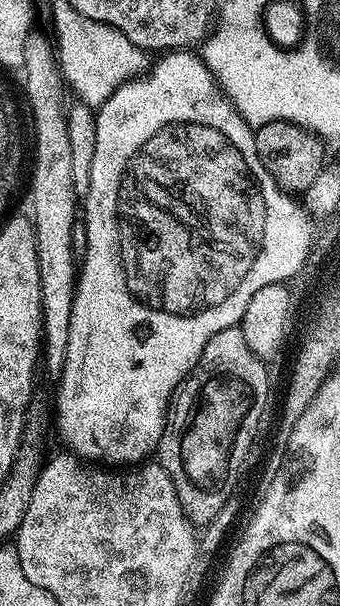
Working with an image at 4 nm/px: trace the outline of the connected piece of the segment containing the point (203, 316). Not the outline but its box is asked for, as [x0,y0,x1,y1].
[55,49,315,469]

